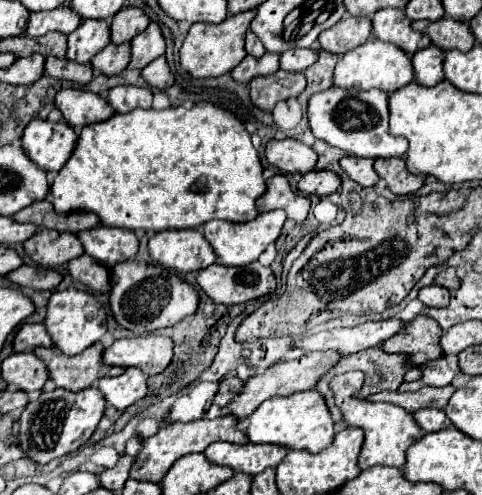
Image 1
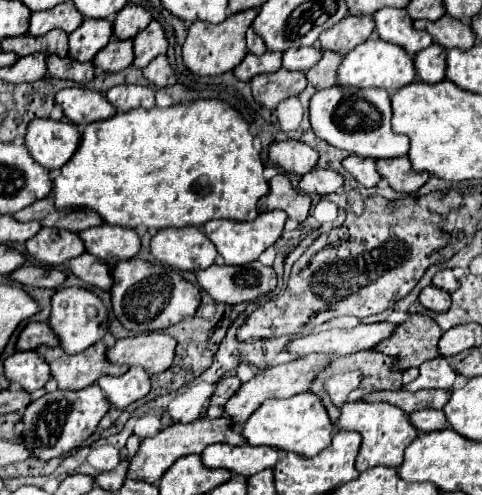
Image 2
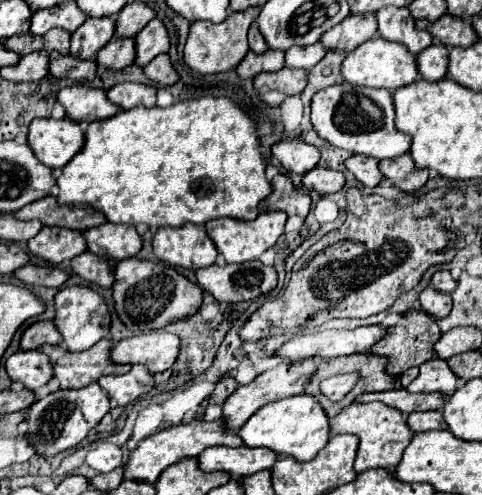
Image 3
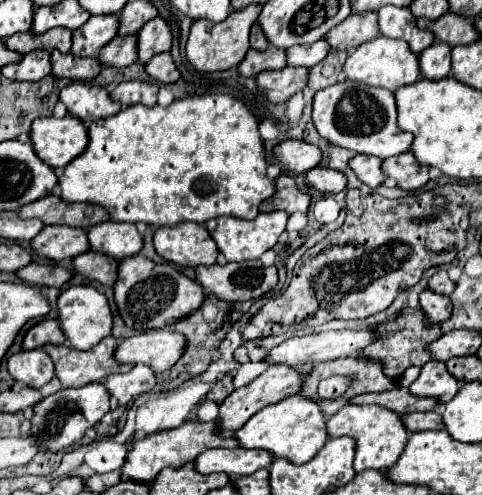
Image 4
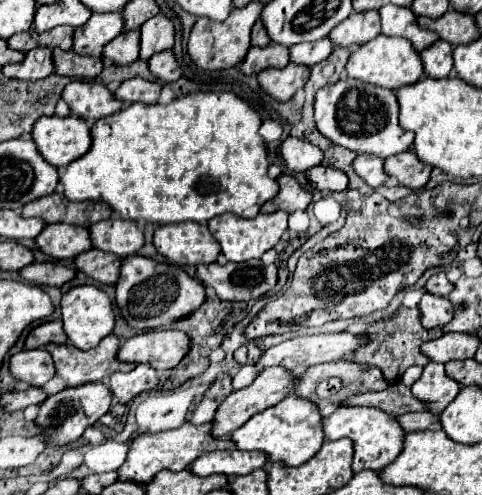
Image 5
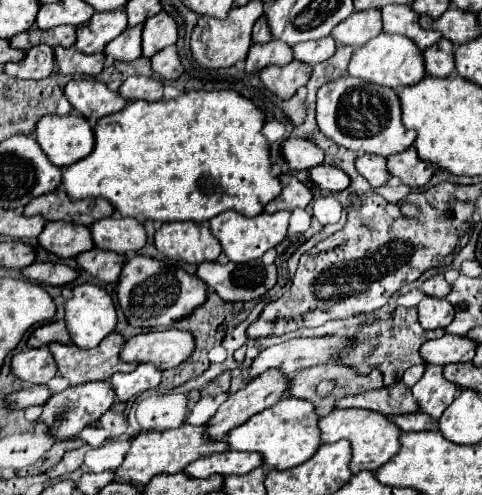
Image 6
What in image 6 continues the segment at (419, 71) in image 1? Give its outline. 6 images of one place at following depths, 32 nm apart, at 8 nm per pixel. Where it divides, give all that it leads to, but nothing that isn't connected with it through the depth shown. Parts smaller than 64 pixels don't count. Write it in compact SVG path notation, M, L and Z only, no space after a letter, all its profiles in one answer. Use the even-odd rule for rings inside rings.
M438 40L434 46L422 52L426 74L436 78L446 78L454 70L454 46L448 40Z

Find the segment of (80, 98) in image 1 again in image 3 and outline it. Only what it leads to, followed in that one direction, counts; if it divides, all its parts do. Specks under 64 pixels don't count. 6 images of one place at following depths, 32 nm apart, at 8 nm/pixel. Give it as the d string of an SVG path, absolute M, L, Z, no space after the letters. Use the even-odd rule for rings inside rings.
M82 84L62 88L58 92L58 102L66 108L66 116L82 126L110 118L120 110L116 104L110 104L104 90L88 88Z

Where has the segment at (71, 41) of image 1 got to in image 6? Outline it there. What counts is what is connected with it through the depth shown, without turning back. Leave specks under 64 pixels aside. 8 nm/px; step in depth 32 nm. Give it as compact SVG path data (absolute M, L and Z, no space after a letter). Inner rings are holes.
M124 10L112 12L96 12L88 24L80 24L76 28L76 44L74 48L86 54L102 52L104 46L114 40L118 34L126 30L126 14Z

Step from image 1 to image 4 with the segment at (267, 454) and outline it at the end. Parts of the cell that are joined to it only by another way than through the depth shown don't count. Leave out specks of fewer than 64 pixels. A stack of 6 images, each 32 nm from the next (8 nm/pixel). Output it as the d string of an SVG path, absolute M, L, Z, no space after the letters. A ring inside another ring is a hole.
M210 448L196 458L196 470L202 474L226 472L228 476L248 476L260 468L272 466L272 456L268 452L256 452L248 448Z

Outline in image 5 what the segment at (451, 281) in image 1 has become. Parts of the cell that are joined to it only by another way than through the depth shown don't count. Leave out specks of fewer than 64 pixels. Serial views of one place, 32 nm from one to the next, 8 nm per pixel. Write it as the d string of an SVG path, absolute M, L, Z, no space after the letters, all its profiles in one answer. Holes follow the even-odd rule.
M438 272L438 274L430 276L424 290L432 292L432 294L438 294L438 296L448 296L452 292L452 282L446 278L446 272Z

